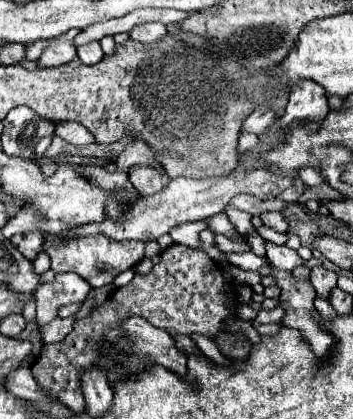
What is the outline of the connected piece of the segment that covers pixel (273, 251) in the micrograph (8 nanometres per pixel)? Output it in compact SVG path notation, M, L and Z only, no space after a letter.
M266 243L266 257L270 259L272 267L282 269L282 271L292 271L294 267L300 267L306 263L294 249L290 249L286 245L278 247L274 243Z

